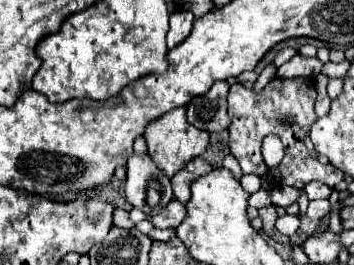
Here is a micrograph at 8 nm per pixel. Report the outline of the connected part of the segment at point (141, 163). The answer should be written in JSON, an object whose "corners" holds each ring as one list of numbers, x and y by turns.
{"corners":[[132,153,126,163,126,199,134,207,144,209,148,215,156,215,158,209,148,205,148,189,156,189,160,193,158,207,166,207,166,203,172,201,172,187,162,173,162,169,156,167,156,163,150,159,150,155,136,155]]}

